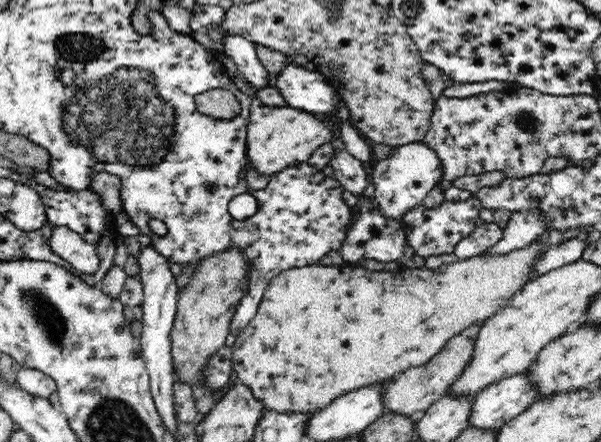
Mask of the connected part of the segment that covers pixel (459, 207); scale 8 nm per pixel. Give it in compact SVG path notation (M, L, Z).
M476 197L458 202L445 200L439 207L430 209L424 204L414 206L413 209L409 209L409 213L401 217L406 232L406 241L414 248L417 255L424 258L431 257L431 255L454 253L455 246L478 225L484 223L479 215L481 208L481 200Z

